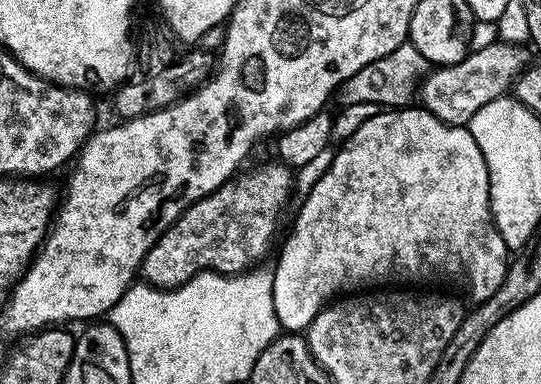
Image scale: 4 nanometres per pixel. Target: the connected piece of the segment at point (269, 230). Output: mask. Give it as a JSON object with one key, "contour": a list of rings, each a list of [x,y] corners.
{"contour":[[[282,162],[261,164],[244,172],[191,205],[157,239],[139,269],[144,283],[154,288],[177,288],[200,272],[240,274],[264,261],[261,259],[273,248],[277,223],[289,204],[289,195],[294,195],[295,172]]]}

